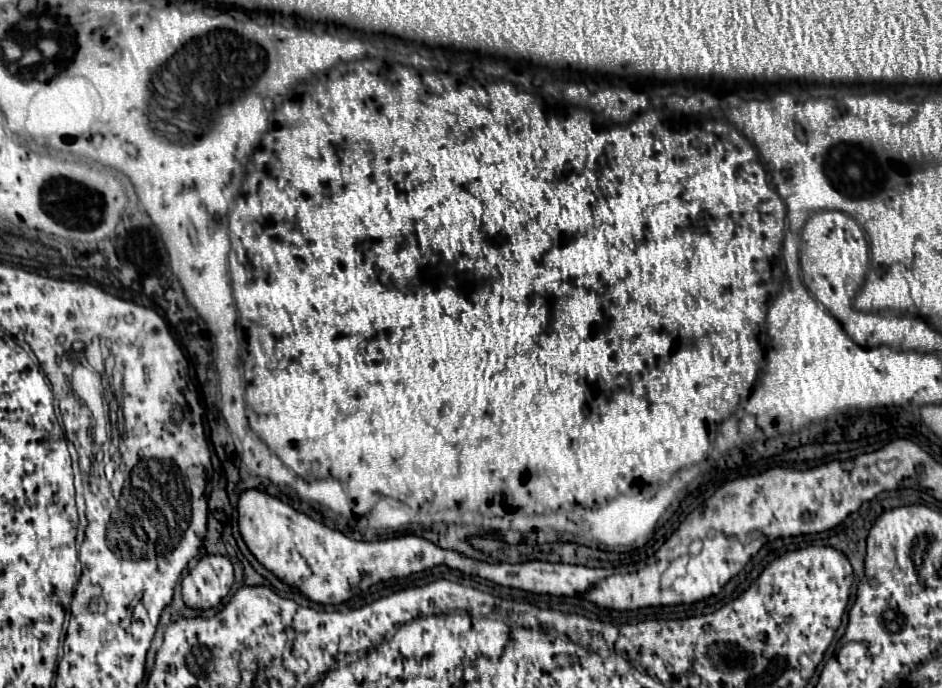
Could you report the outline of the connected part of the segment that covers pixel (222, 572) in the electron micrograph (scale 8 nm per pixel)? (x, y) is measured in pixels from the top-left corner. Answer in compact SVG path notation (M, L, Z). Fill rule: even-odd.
M204 555L183 579L183 601L187 607L207 611L217 607L233 585L233 565L227 557Z

